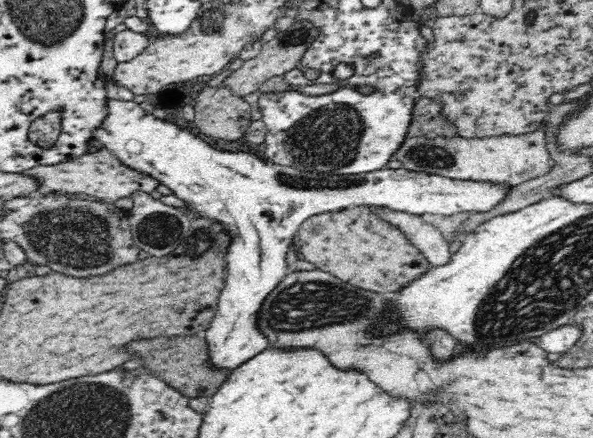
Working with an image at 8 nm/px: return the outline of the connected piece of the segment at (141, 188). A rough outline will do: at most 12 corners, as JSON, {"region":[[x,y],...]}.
{"region":[[106,149],[26,170],[38,194],[113,202],[160,184]]}

